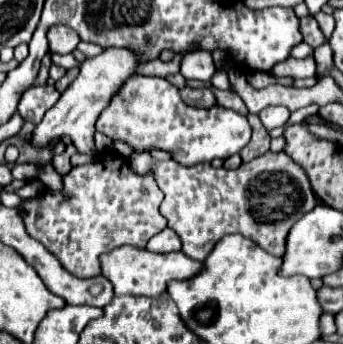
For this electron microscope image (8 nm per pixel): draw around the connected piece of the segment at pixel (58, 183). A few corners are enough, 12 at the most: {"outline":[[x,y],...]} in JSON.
{"outline":[[52,164],[44,166],[40,182],[50,192],[60,192],[62,176]]}

